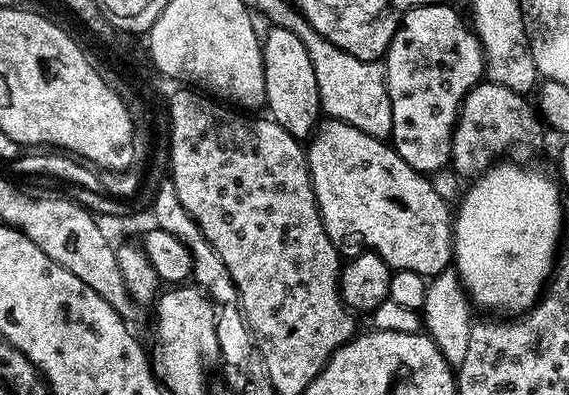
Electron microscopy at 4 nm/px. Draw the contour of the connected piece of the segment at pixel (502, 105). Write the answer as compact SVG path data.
M482 82L476 84L465 95L461 109L457 112L457 123L453 125L453 136L451 137L451 150L449 151L449 164L461 178L476 178L486 172L494 164L502 159L504 152L514 148L517 152L525 152L528 148L537 148L541 144L541 128L543 121L535 111L534 105L529 104L524 95L515 90L507 90L507 86Z

